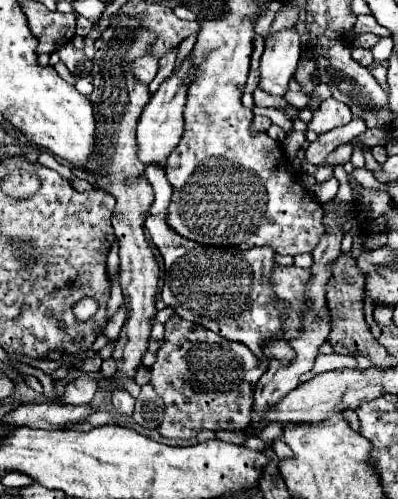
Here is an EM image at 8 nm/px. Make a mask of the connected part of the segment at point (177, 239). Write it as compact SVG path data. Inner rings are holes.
M149 165L145 167L145 179L149 179L155 191L155 201L147 213L145 227L165 261L165 281L161 291L165 305L173 307L177 315L187 321L199 323L225 339L245 343L261 361L267 361L263 355L263 343L271 337L283 337L281 313L287 309L287 303L273 297L269 283L275 263L271 247L253 247L247 251L233 247L207 247L177 235L165 223L173 193L165 171L157 165Z

